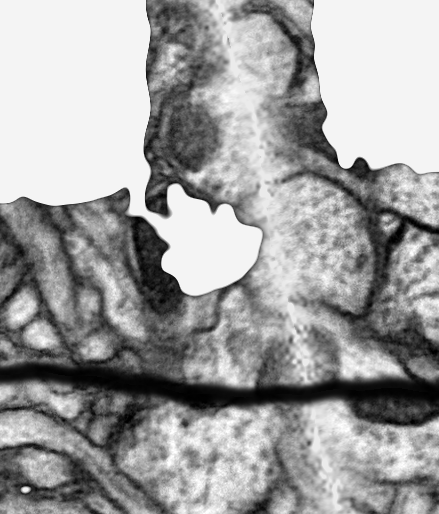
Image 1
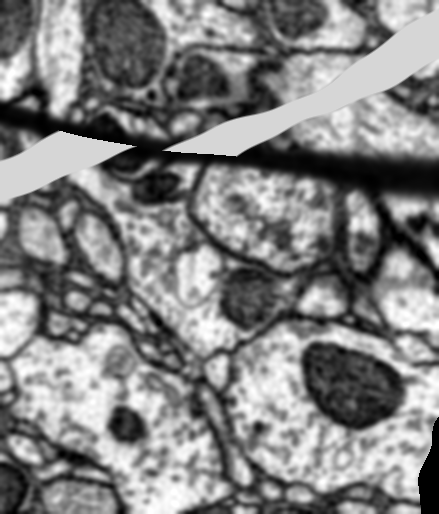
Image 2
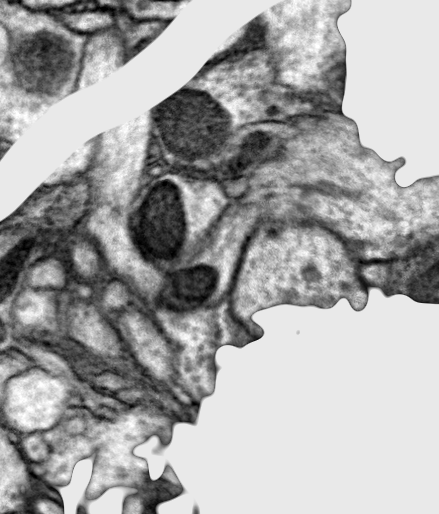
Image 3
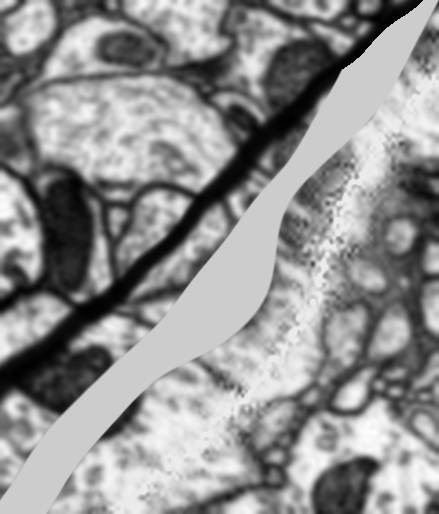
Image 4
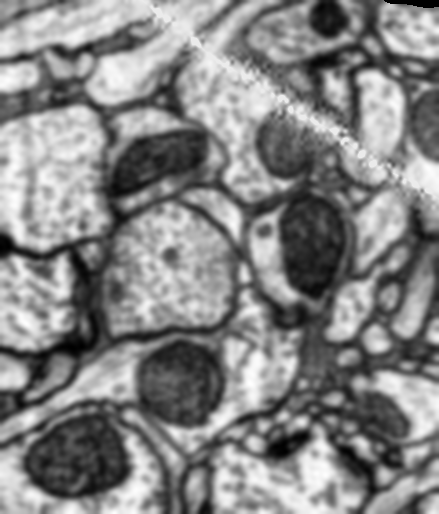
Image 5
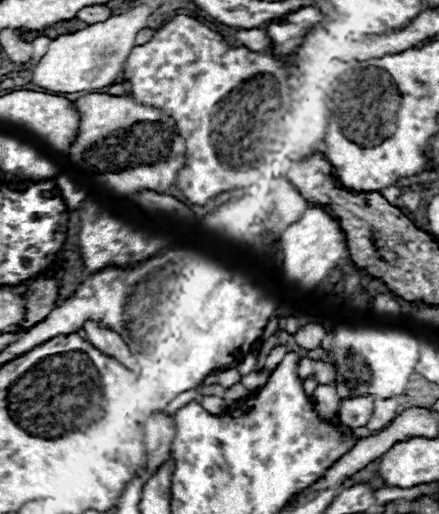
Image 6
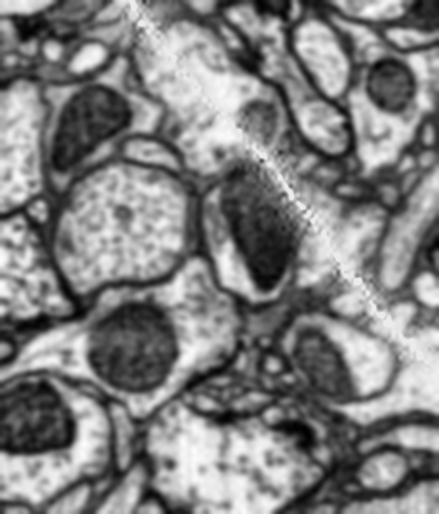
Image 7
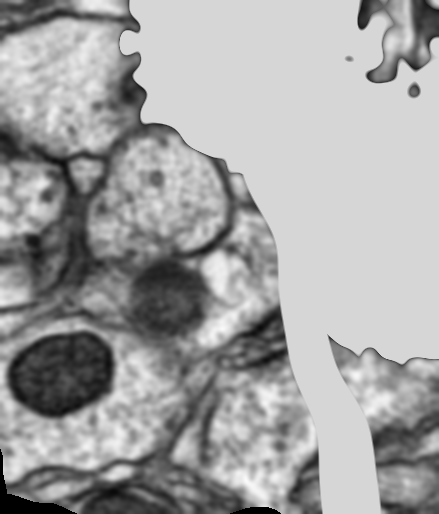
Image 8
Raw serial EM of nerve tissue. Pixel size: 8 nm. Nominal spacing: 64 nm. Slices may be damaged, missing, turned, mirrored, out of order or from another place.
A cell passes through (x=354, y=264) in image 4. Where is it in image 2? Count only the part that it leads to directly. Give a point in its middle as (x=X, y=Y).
(x=68, y=213)

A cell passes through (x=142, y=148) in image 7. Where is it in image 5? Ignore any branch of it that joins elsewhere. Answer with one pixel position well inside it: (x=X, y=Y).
(x=228, y=216)

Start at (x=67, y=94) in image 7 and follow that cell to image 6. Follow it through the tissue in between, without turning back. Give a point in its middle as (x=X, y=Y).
(x=112, y=153)

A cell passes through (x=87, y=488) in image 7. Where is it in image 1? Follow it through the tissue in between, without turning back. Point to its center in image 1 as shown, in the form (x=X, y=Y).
(x=374, y=497)

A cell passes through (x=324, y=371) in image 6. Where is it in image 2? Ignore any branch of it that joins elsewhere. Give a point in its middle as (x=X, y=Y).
(x=56, y=323)

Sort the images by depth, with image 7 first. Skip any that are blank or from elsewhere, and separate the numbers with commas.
7, 1, 5, 6, 8, 2, 3, 4

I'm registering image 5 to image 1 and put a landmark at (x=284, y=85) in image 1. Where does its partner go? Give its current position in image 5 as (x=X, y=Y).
(x=188, y=113)

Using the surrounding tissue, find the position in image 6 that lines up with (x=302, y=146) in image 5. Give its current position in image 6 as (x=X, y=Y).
(x=263, y=130)

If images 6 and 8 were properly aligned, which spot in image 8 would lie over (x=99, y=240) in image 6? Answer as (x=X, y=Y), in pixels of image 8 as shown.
(x=101, y=232)

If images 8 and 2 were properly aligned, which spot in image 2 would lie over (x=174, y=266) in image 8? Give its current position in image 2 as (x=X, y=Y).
(x=244, y=262)

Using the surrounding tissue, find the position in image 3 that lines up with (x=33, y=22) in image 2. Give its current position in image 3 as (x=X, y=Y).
(x=76, y=66)

